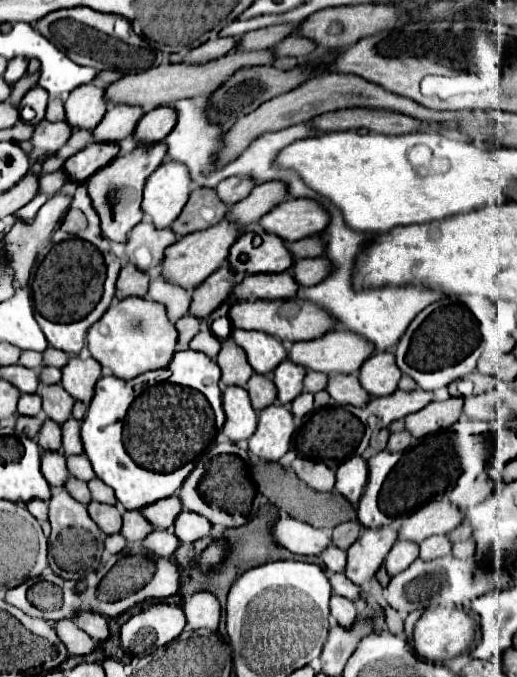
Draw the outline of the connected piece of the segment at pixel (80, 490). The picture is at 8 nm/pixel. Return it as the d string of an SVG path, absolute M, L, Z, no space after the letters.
M74 476L66 482L66 490L70 492L70 496L72 496L74 500L78 500L78 502L84 504L84 506L92 500L90 490L88 490L88 484L82 482L82 480L78 480L78 478L74 478Z

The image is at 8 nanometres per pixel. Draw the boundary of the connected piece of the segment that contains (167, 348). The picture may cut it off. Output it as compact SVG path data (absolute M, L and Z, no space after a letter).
M144 298L140 302L140 310L136 314L136 306L132 308L132 316L128 318L128 322L124 320L122 324L114 324L116 330L108 330L108 322L106 322L106 330L104 334L96 338L96 342L92 344L88 340L88 350L90 354L104 366L108 368L114 376L122 378L122 380L132 380L138 374L144 374L146 370L154 370L154 368L166 368L176 352L176 342L178 342L178 330L176 326L170 322L166 308L150 298Z

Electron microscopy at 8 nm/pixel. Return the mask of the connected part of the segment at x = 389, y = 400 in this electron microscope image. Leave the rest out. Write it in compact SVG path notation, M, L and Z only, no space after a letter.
M416 388L412 392L404 392L404 390L396 390L390 396L384 398L372 398L364 408L354 408L348 406L348 410L358 416L364 424L368 420L368 416L376 416L380 426L388 426L390 422L404 418L412 412L422 410L426 404L432 402L432 392L426 392L422 388Z

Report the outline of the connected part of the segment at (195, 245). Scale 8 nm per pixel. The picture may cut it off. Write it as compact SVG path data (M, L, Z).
M224 218L216 226L180 238L176 244L172 244L170 250L166 250L166 260L162 262L162 276L170 276L170 280L182 284L186 290L194 290L206 276L210 276L210 272L214 272L228 258L230 246L238 240L238 236L240 226Z

